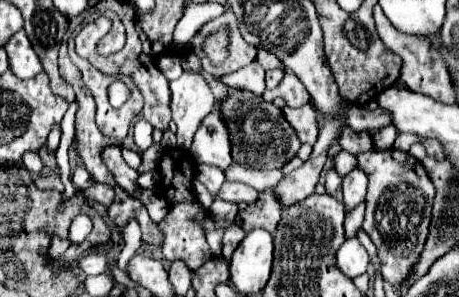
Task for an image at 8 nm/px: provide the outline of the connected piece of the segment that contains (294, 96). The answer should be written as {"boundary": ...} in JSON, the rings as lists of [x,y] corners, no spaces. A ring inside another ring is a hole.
{"boundary":[[[287,73],[275,89],[265,91],[262,96],[263,100],[269,103],[272,103],[277,97],[283,99],[289,107],[301,107],[301,105],[309,103],[309,99],[311,99],[307,89],[303,89],[303,83],[293,73]]]}

